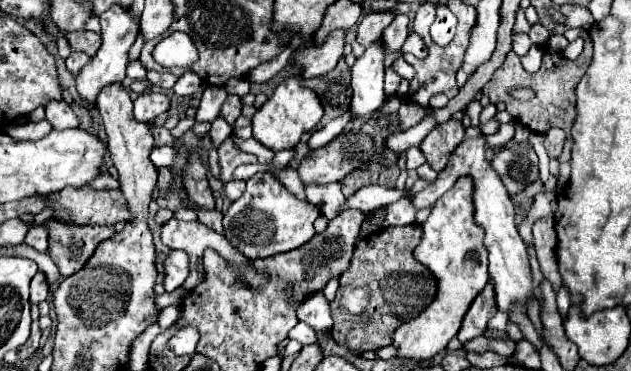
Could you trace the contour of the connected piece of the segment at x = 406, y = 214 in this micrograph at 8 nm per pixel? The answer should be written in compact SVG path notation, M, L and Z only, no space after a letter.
M401 198L401 200L385 206L385 216L383 216L379 228L413 224L415 222L415 216L417 216L417 208L413 206L411 198Z

